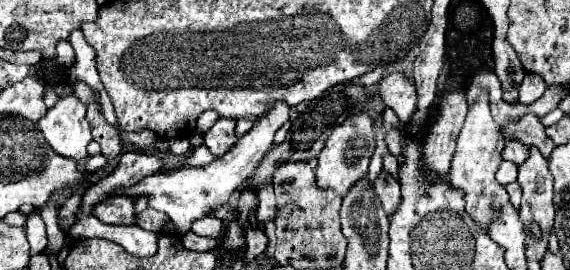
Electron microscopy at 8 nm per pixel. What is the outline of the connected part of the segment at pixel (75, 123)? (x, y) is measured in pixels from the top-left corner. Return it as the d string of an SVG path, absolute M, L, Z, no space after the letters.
M74 94L64 96L54 108L38 122L50 148L72 160L82 160L86 144L90 144L90 124L86 124L86 104L82 104Z

